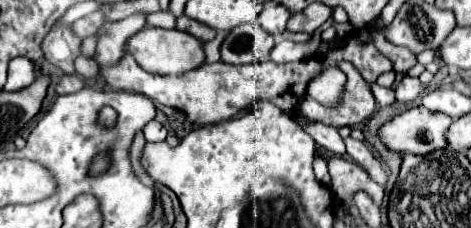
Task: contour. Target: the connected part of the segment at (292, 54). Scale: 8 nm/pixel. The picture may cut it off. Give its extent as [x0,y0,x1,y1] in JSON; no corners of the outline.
[269,16,334,62]

